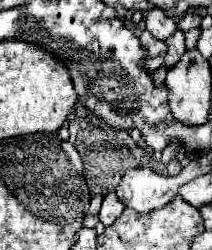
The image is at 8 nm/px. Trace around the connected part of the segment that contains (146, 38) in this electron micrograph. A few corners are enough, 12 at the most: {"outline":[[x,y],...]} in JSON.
{"outline":[[141,31],[141,45],[149,57],[167,51],[167,45],[147,31]]}

